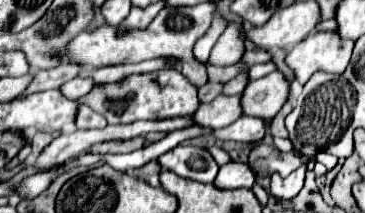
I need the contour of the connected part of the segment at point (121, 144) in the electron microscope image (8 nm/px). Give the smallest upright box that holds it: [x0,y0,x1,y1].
[91,138,147,154]

